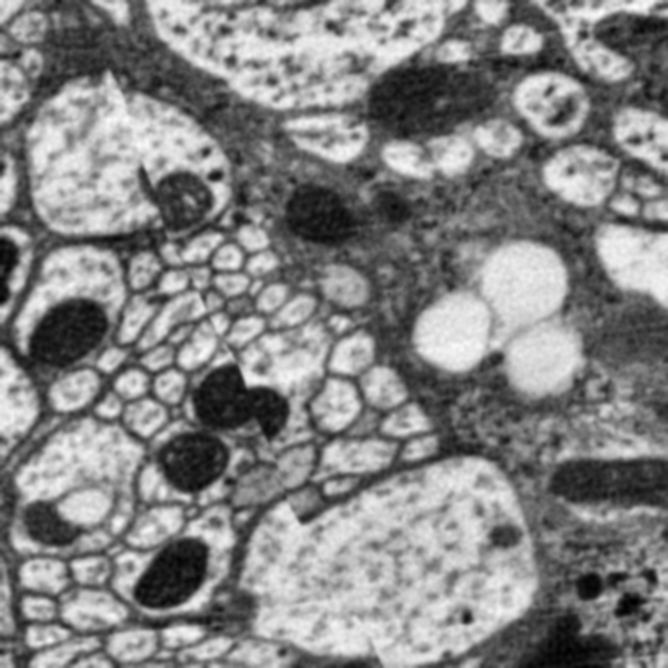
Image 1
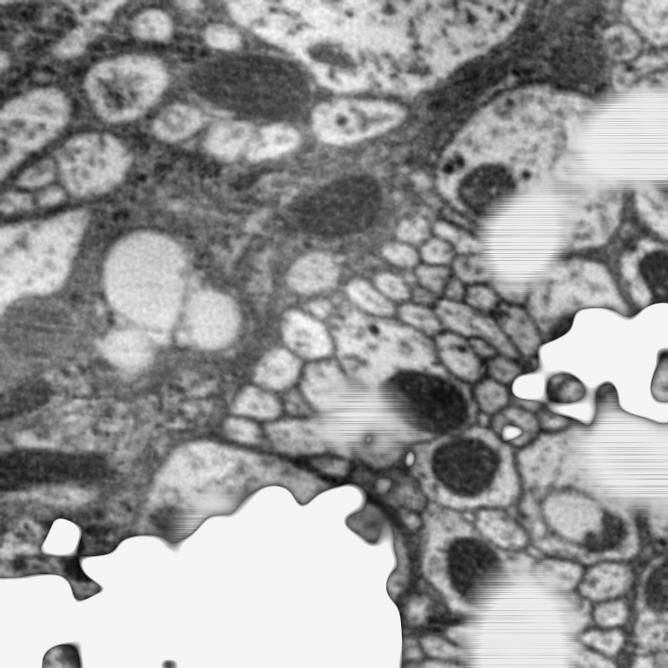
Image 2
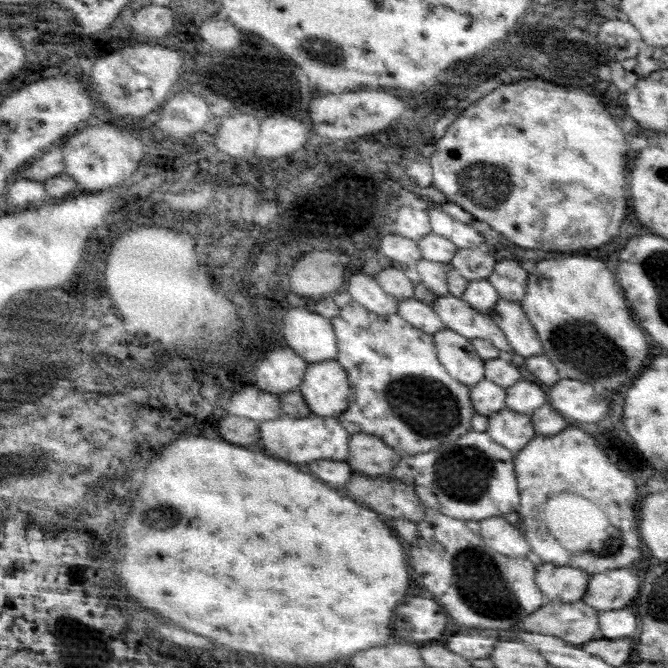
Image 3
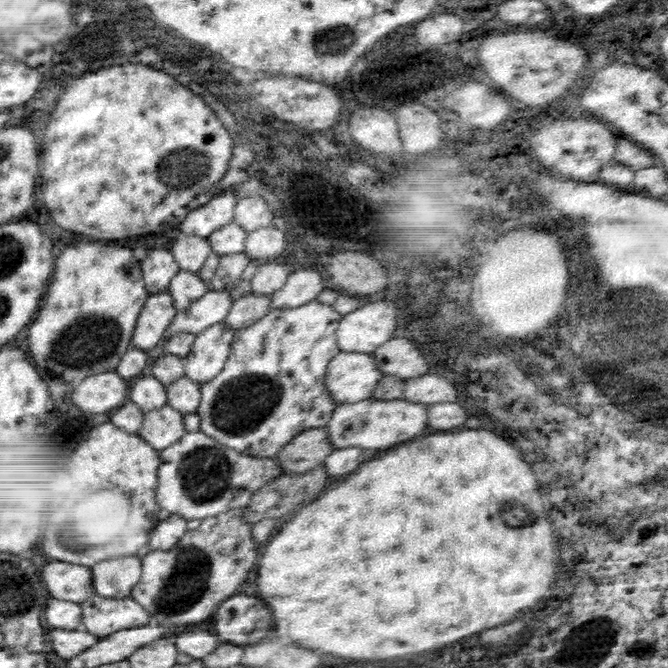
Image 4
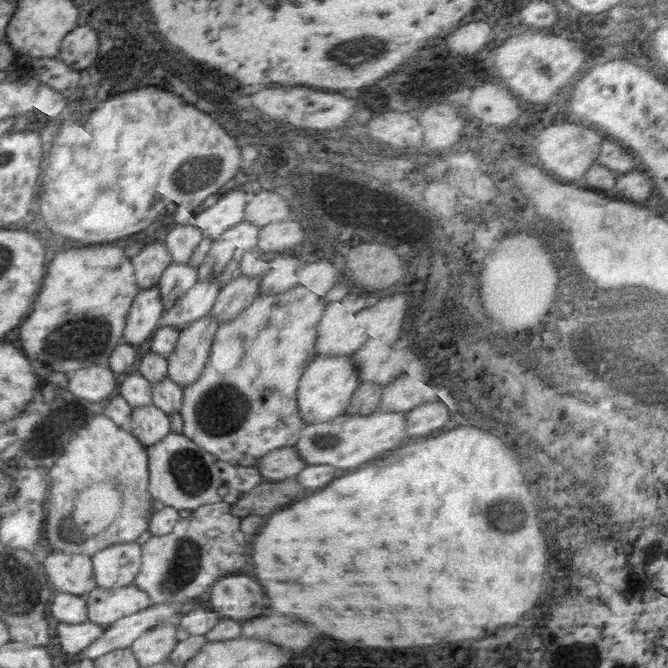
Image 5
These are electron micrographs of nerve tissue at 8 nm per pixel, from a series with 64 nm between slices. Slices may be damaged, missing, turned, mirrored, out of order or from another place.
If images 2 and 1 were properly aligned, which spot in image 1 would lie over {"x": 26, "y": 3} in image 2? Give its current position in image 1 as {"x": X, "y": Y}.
{"x": 643, "y": 16}

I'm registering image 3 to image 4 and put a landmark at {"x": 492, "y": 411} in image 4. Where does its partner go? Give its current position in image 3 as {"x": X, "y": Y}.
{"x": 184, "y": 414}

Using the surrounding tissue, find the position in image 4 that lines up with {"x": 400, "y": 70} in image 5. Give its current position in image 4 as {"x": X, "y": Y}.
{"x": 368, "y": 55}

